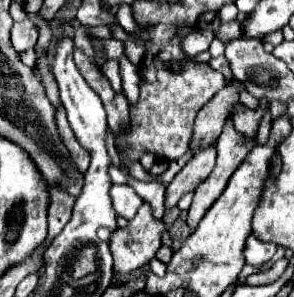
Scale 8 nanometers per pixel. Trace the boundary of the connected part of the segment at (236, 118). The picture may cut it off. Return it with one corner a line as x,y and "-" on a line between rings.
261,99
261,107
259,109
247,109
243,107
241,103
233,109
231,117
233,117
233,123
235,123
235,129
241,131
245,137
253,137
257,133
257,127
259,127
259,119
265,111
267,103
265,99

